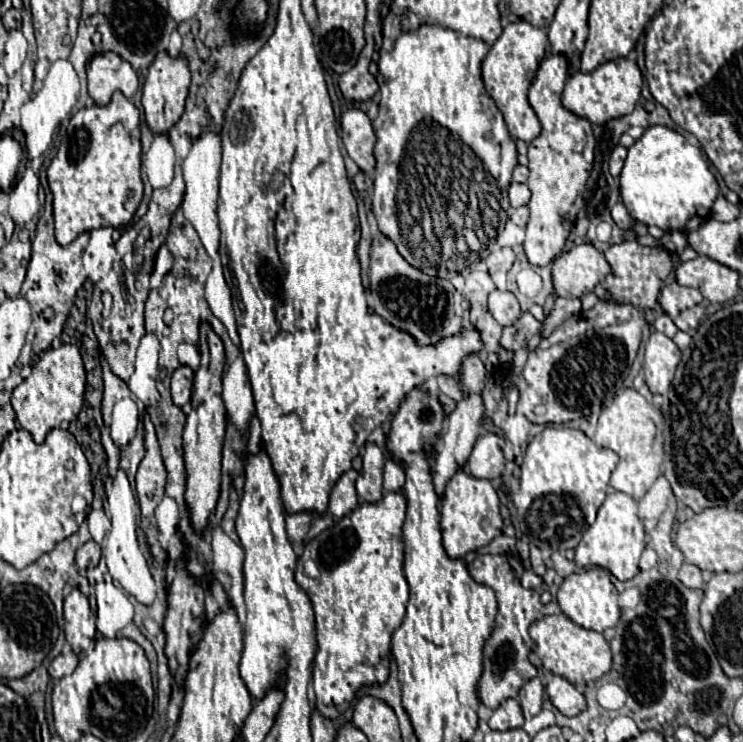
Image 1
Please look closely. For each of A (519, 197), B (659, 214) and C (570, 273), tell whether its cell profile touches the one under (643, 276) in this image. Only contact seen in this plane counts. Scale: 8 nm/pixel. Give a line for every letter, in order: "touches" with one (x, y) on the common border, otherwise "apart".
A: apart
B: apart
C: touches (608, 274)

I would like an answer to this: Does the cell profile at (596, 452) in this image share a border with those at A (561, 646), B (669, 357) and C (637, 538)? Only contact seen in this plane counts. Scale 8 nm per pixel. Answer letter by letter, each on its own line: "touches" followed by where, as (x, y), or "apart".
A: apart
B: apart
C: touches (597, 511)

